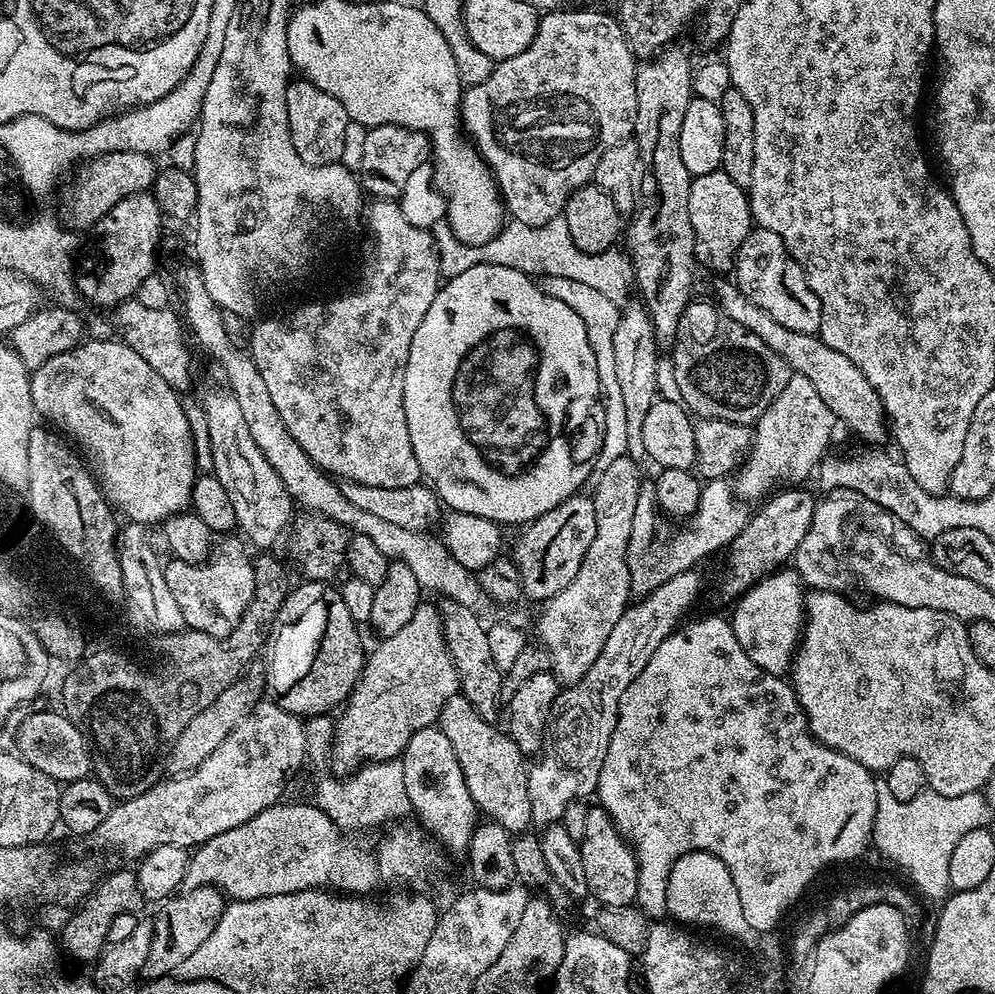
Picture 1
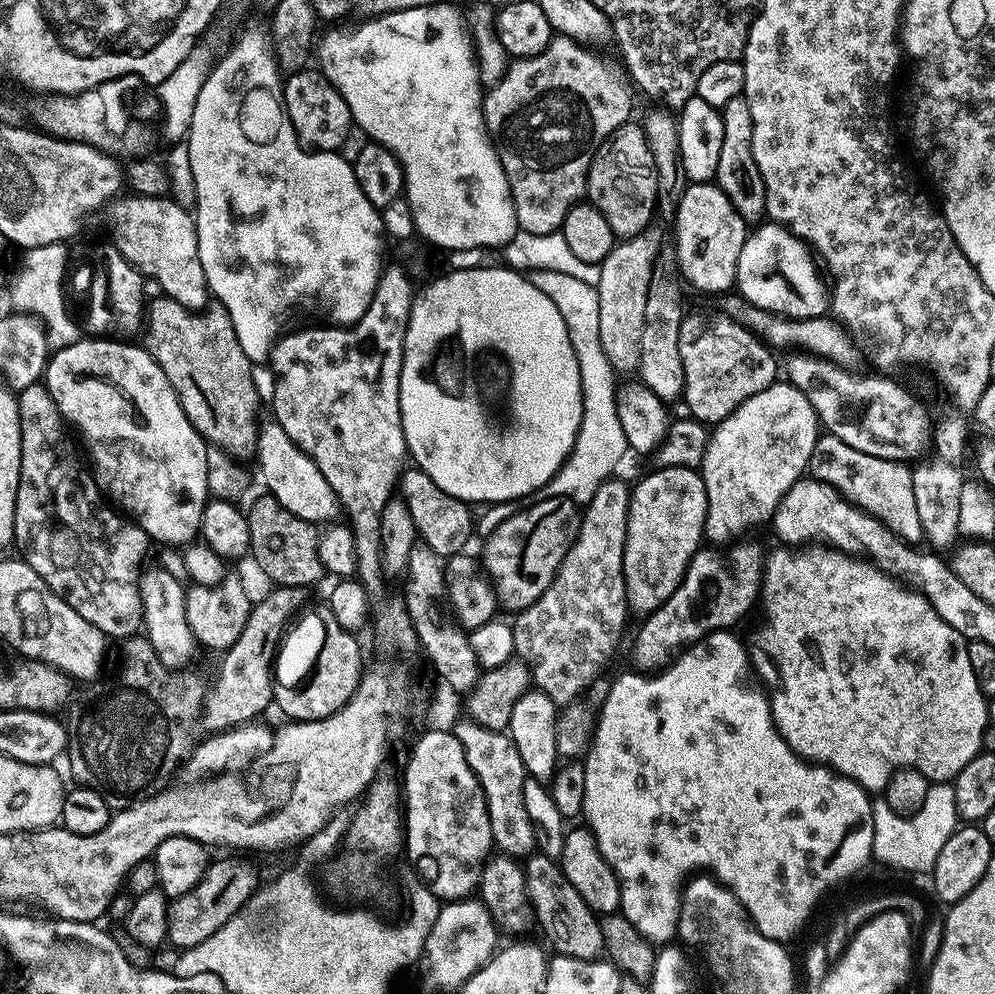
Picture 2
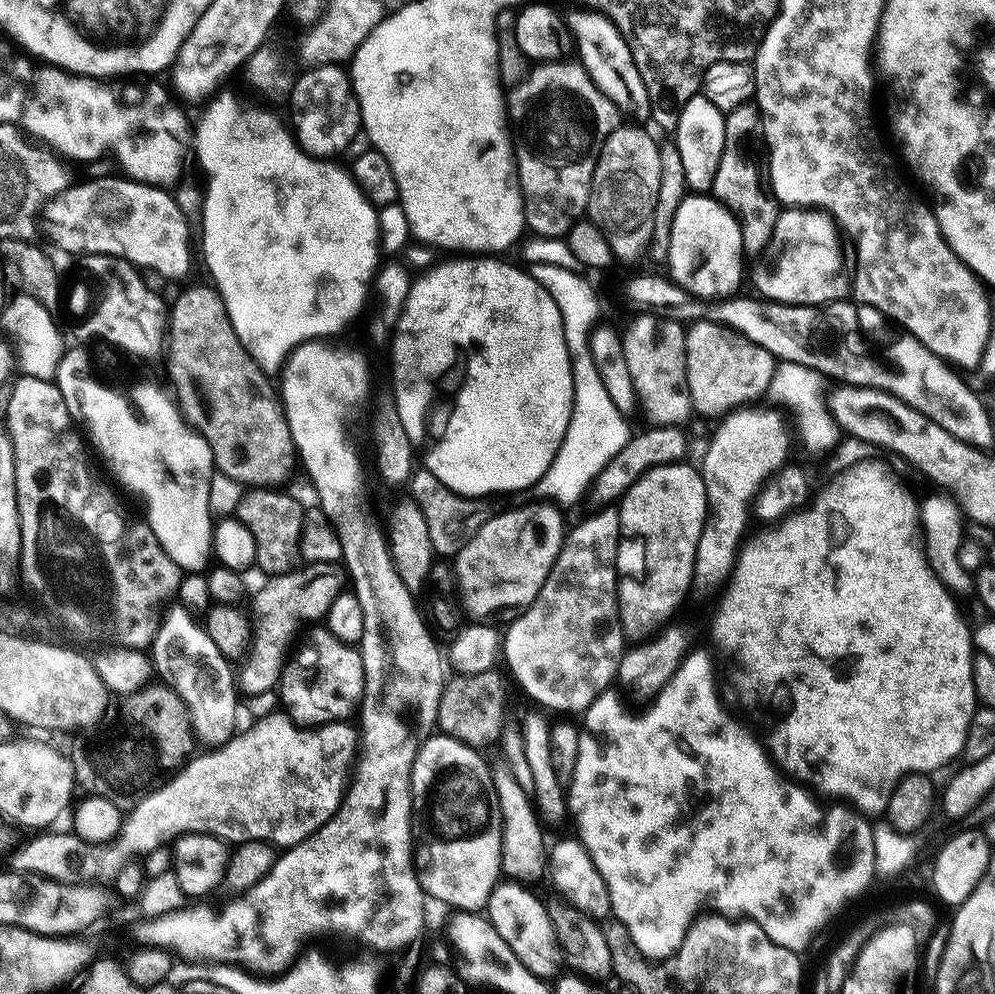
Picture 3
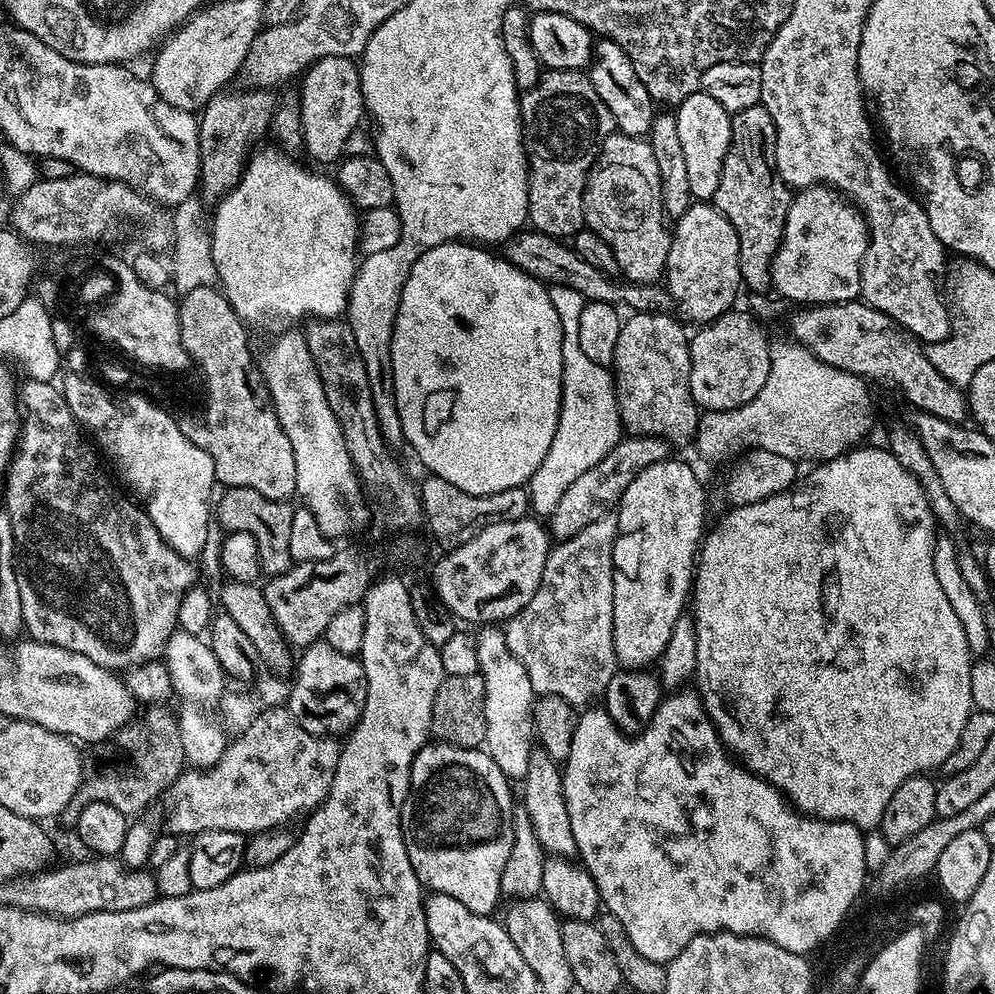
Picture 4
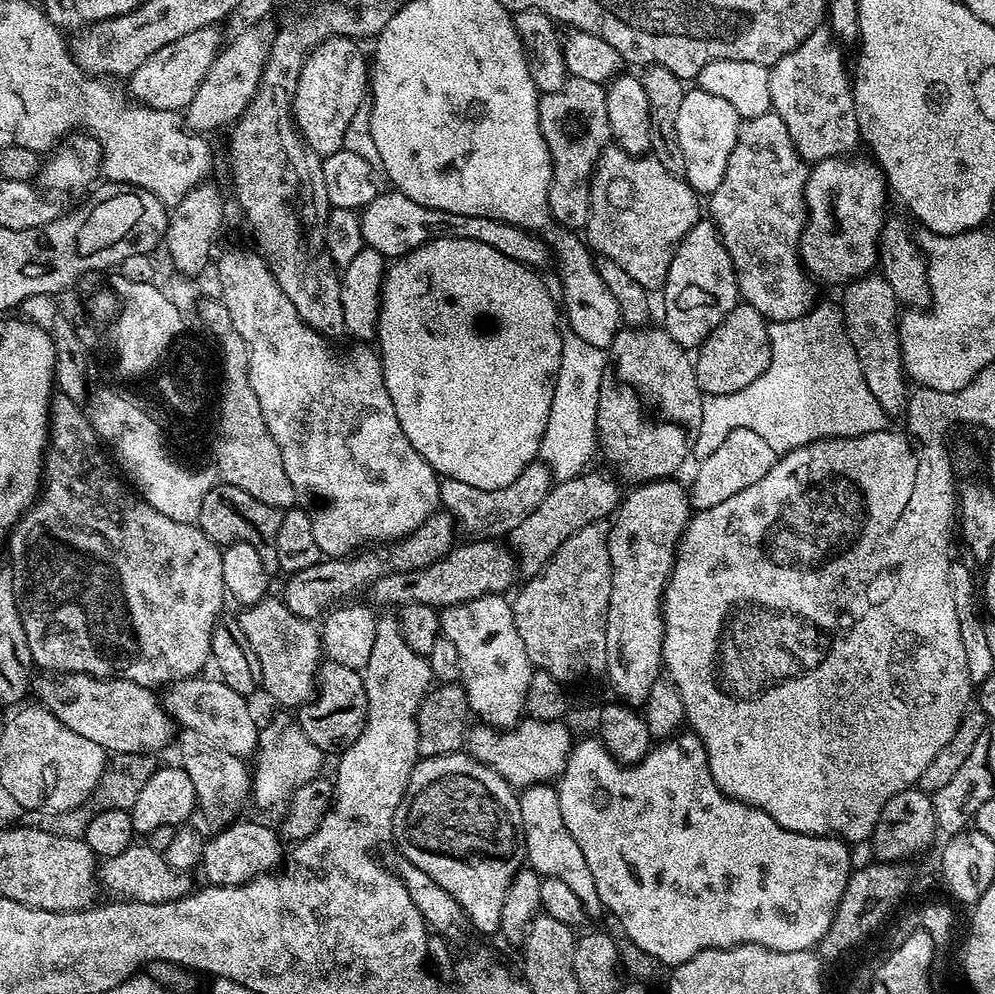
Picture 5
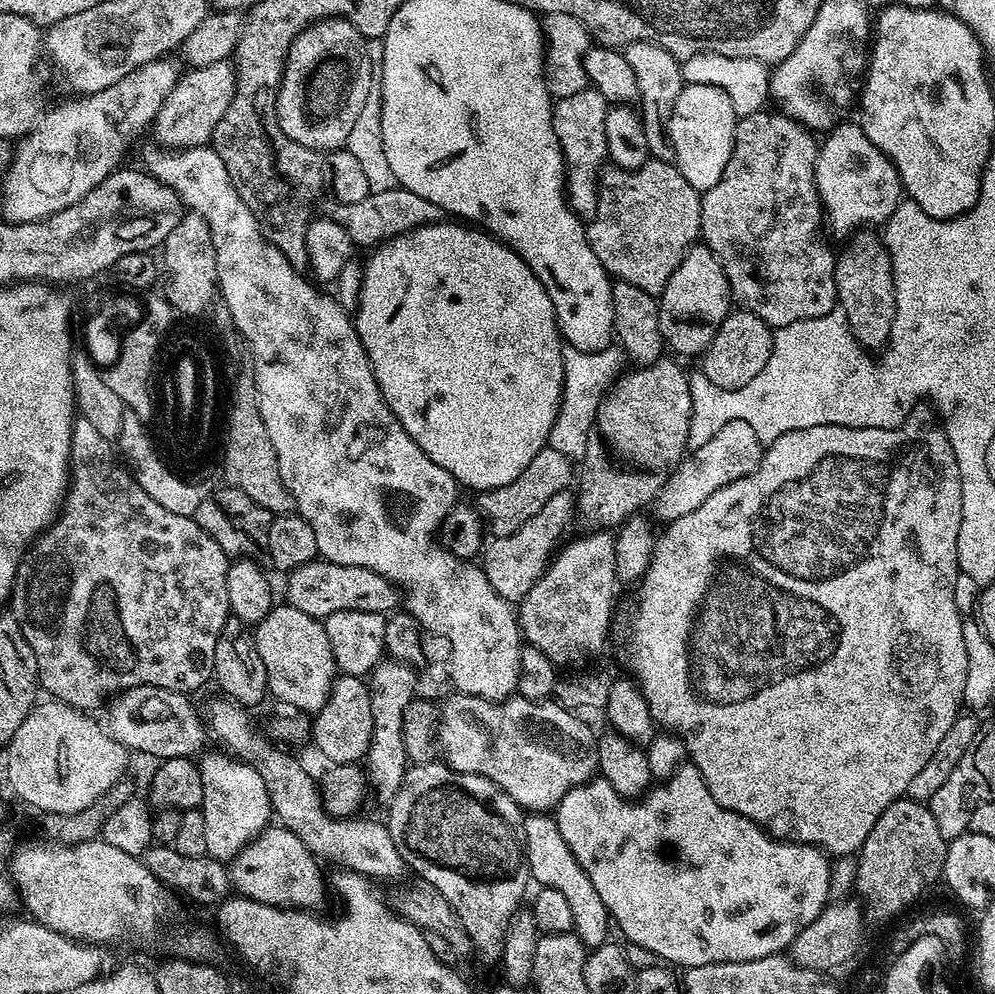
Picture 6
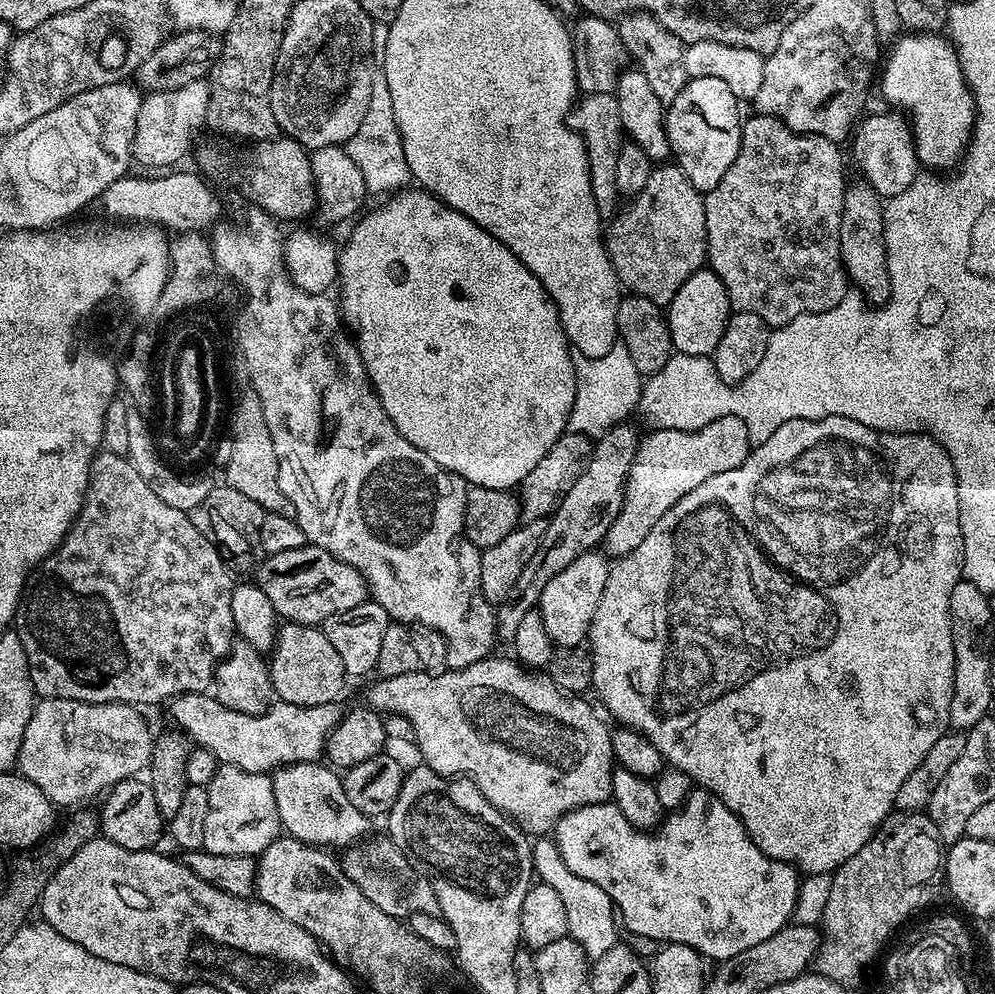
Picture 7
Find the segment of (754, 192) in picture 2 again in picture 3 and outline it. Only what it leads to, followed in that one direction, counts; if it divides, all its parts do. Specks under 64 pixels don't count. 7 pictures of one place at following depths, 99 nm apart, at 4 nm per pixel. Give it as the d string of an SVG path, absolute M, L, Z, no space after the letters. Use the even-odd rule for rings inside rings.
M749 102L734 106L734 110L724 113L724 149L718 162L718 174L714 174L711 195L715 196L729 212L735 215L742 230L745 253L759 254L772 240L774 226L778 222L782 208L771 188L766 183L765 173L756 165L752 153L752 139L757 139L760 126L760 109Z

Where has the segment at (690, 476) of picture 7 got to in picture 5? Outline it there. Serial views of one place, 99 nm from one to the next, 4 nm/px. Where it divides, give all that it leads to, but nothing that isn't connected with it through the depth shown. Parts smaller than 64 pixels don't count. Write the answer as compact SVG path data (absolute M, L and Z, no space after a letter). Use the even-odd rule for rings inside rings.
M745 427L732 430L726 442L697 465L699 468L692 488L690 484L690 503L693 509L709 509L710 506L716 506L719 502L733 497L747 486L752 486L769 472L770 466L775 464L777 459L778 453L754 433L754 430L747 430Z

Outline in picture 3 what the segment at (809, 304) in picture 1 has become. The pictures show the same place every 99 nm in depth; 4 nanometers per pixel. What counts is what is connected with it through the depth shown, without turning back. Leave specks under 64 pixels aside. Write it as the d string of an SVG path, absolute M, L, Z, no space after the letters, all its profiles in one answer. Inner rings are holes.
M785 207L781 211L778 222L774 226L772 240L764 251L755 257L756 265L751 265L750 280L765 300L773 300L779 304L814 304L823 306L831 304L833 300L843 300L849 295L850 280L847 275L840 276L840 267L844 264L844 256L840 253L838 229L827 213L819 210L807 210Z

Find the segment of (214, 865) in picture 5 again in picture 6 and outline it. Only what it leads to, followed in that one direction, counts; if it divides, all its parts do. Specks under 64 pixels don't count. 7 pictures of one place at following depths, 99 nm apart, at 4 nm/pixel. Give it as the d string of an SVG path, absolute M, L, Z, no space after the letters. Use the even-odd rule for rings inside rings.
M269 826L264 829L263 832L260 833L259 836L255 836L251 842L248 843L247 846L240 851L236 856L233 856L230 861L230 884L233 889L236 888L241 897L250 899L250 900L256 900L260 904L272 904L276 908L295 908L297 910L320 910L316 908L320 908L324 904L324 884L326 888L326 876L324 880L324 872L322 869L321 861L317 859L317 857L313 856L312 852L304 843L302 842L302 838L298 838L294 833L292 833L289 828L283 827L283 826Z

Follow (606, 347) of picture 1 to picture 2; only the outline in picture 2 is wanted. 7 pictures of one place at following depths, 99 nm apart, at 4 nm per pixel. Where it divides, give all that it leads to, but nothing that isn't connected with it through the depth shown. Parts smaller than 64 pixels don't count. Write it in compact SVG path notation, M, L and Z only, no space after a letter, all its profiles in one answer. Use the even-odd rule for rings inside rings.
M534 270L527 273L527 278L546 294L546 298L550 298L550 302L554 302L554 306L558 306L558 314L562 314L562 322L566 322L570 346L574 346L578 358L578 374L582 374L584 399L584 417L572 454L556 477L544 485L542 492L544 496L565 496L578 506L586 506L590 498L594 498L594 490L615 473L612 471L619 466L620 459L630 452L616 405L618 373L610 366L610 358L606 358L606 350L602 350L602 338L598 338L598 290L596 285L581 282L579 278L561 274L558 270Z

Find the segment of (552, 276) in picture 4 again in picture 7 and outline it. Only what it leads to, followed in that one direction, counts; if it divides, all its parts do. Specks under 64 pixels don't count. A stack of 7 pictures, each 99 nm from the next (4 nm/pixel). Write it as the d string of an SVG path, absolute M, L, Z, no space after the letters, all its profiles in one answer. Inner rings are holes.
M283 134L274 140L257 140L249 143L248 148L240 156L240 164L236 164L236 160L224 148L219 148L214 141L208 140L205 144L197 143L194 148L194 157L201 164L199 167L203 173L210 178L217 176L218 179L228 179L230 183L236 184L241 180L244 185L241 186L240 192L249 201L249 205L260 208L263 212L269 212L277 221L296 220L292 222L300 222L303 216L308 216L317 211L316 203L316 183L314 182L314 174L312 173L312 157L309 149L304 148L296 140L291 140L289 136Z

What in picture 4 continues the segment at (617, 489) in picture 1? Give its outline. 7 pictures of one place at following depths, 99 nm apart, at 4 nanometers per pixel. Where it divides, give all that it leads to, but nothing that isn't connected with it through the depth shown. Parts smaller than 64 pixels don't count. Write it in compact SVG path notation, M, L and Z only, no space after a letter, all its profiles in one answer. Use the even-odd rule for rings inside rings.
M609 514L598 518L598 522L590 522L586 530L578 530L578 534L568 540L559 541L549 551L546 570L542 570L542 582L534 598L530 598L530 602L526 602L526 606L522 606L522 610L503 625L506 646L510 646L510 654L526 666L530 686L537 697L557 696L573 706L588 706L595 701L592 700L595 696L596 699L603 697L606 686L610 686L610 678L614 678L618 671L611 637L614 633L615 582L612 551L617 535L616 517Z

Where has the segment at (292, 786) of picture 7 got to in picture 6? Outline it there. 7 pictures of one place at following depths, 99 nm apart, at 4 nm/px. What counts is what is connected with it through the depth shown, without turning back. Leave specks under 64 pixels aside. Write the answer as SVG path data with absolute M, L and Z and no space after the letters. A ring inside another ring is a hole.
M227 698L219 699L210 701L202 708L202 719L211 739L213 736L220 743L217 745L223 746L236 759L249 764L251 768L258 770L258 774L262 774L262 782L266 782L275 819L298 838L302 838L313 856L324 862L333 860L340 864L336 866L341 869L361 872L363 876L376 882L396 880L406 872L404 859L402 854L398 854L398 846L394 846L394 838L390 838L387 823L332 816L324 809L324 799L320 796L317 777L312 777L288 753L291 751L277 746L265 733L264 737L252 725L251 718L244 713L247 711L241 705Z

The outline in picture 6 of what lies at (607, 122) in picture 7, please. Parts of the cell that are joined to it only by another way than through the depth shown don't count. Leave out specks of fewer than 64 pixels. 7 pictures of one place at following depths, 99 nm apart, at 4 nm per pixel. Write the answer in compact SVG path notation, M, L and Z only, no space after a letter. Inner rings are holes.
M589 86L570 98L556 100L552 110L554 134L564 155L564 191L572 211L585 222L591 222L598 214L600 174L606 167L606 114L610 105L601 92Z

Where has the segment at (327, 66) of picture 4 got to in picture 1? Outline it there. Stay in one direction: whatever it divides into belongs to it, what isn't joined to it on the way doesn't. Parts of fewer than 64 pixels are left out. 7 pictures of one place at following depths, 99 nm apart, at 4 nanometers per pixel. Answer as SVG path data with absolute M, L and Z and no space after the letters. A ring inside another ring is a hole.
M303 78L291 81L286 90L286 118L290 122L290 138L298 158L310 166L334 164L342 158L342 145L346 142L346 126L350 123L346 110L338 98L318 90L314 82Z

